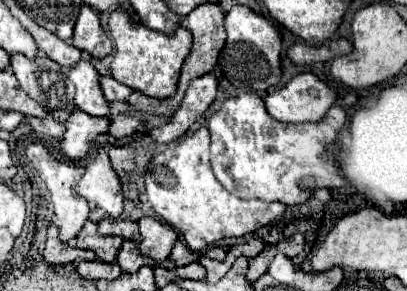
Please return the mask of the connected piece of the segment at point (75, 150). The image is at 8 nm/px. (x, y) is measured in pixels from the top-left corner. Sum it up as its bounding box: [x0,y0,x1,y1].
[58,110,108,158]

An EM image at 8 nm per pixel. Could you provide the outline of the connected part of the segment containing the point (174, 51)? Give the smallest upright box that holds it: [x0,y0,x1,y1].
[108,8,192,98]

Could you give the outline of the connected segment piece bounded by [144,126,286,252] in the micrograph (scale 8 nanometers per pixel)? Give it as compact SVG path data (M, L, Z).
M200 126L196 132L184 136L178 144L156 154L144 174L144 186L148 202L154 212L172 228L180 230L190 250L204 250L208 244L228 238L242 236L268 222L280 218L286 210L280 202L264 200L240 200L228 194L214 178L208 160L208 128Z

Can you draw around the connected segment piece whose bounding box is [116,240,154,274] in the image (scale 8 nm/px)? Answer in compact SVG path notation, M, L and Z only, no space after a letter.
M124 240L124 244L120 246L120 252L118 252L118 258L116 258L116 260L118 260L122 272L128 272L128 274L138 272L142 266L154 268L152 258L144 258L144 256L138 252L136 242L132 242L132 240Z

